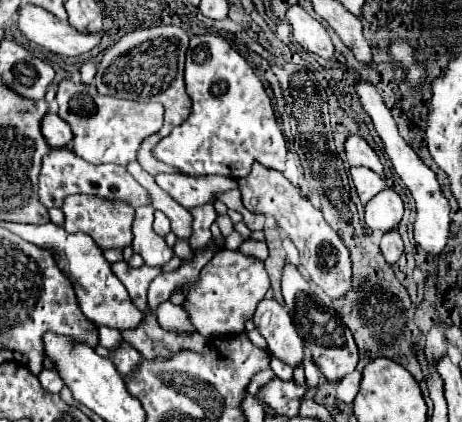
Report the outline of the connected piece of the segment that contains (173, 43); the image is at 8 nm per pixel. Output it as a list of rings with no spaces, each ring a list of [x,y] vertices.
[[[159,25],[149,29],[137,29],[133,33],[123,35],[111,49],[105,51],[103,61],[95,75],[95,87],[101,95],[123,97],[133,101],[159,101],[165,107],[165,125],[161,127],[159,133],[145,139],[137,155],[139,165],[151,175],[179,173],[175,168],[157,161],[153,157],[153,149],[159,143],[159,139],[169,135],[173,127],[181,125],[191,111],[191,99],[185,93],[185,83],[183,83],[187,45],[189,45],[189,35],[181,27]]]

